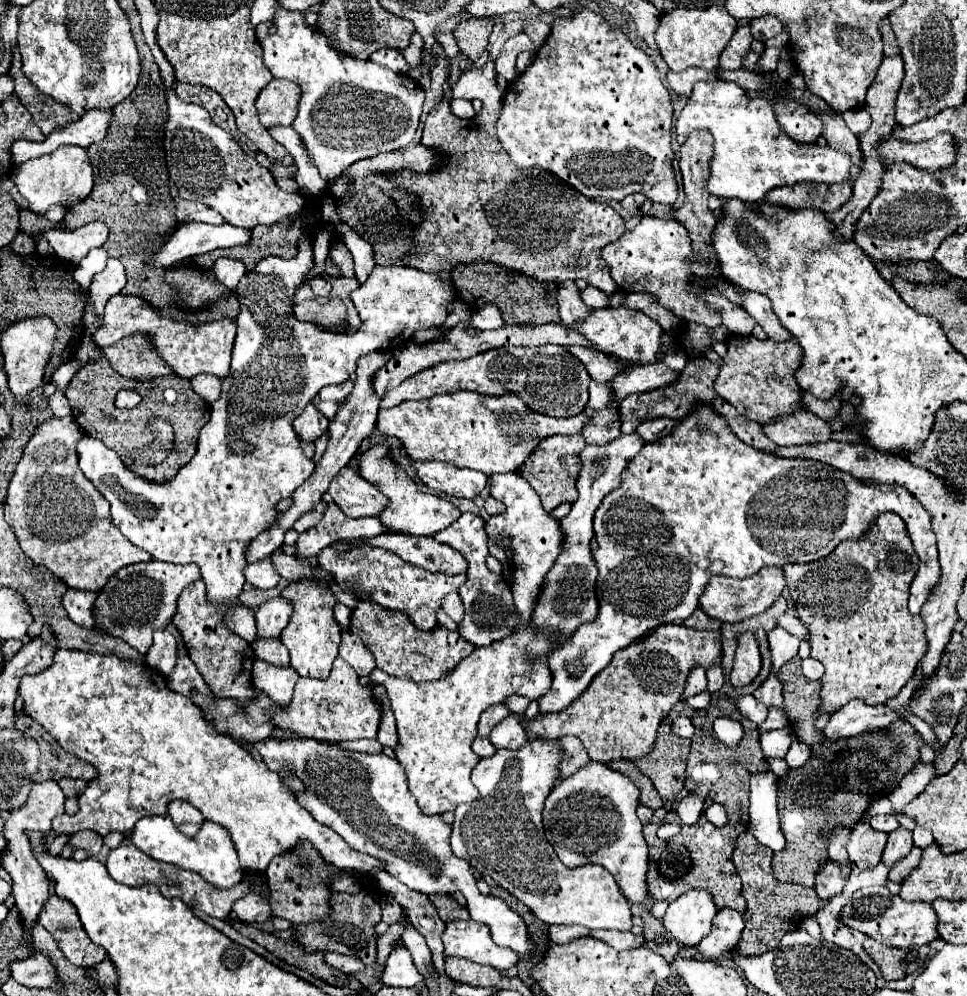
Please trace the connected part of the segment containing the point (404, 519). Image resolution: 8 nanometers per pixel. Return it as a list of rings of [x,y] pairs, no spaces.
[[[387,442],[371,444],[365,452],[357,452],[353,460],[357,464],[357,472],[371,484],[377,484],[377,488],[381,488],[385,496],[389,496],[389,508],[385,508],[385,512],[381,512],[379,516],[379,520],[385,524],[385,528],[389,528],[389,532],[433,536],[439,530],[451,526],[461,516],[461,510],[447,498],[421,492],[417,482],[399,464],[393,462],[393,458],[389,456]]]

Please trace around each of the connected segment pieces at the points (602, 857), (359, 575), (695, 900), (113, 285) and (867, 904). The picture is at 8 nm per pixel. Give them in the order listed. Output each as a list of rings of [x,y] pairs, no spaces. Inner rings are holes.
[[[591,760],[585,768],[579,768],[575,772],[575,776],[569,776],[555,784],[555,788],[551,790],[551,794],[545,800],[543,826],[545,826],[547,840],[553,844],[555,854],[559,856],[559,860],[565,866],[575,868],[575,866],[583,866],[583,864],[599,864],[599,866],[607,868],[613,874],[623,896],[629,902],[635,902],[643,912],[651,914],[653,906],[651,906],[649,890],[645,884],[649,856],[647,856],[645,838],[641,834],[643,824],[639,822],[639,818],[635,814],[637,806],[639,806],[639,790],[635,788],[635,784],[625,774],[609,768],[605,762]]]
[[[369,544],[355,546],[341,554],[333,546],[323,548],[321,554],[317,554],[317,566],[325,568],[325,572],[331,574],[333,582],[349,584],[353,588],[357,600],[369,600],[387,610],[403,612],[405,616],[409,616],[409,620],[413,624],[417,624],[419,630],[425,630],[425,632],[433,632],[439,626],[437,610],[441,608],[443,598],[451,592],[457,592],[459,586],[467,580],[465,574],[461,574],[461,576],[431,574],[423,568],[407,564],[397,554],[393,554],[385,548],[373,548]]]
[[[691,890],[673,900],[663,916],[663,926],[677,942],[687,946],[699,944],[711,932],[711,920],[717,914],[709,892]]]
[[[109,258],[103,272],[95,274],[91,286],[87,304],[83,308],[83,324],[89,332],[99,328],[99,322],[103,318],[103,308],[109,302],[111,296],[119,294],[126,284],[125,268],[117,258]]]
[[[887,886],[857,890],[853,894],[853,900],[843,908],[841,922],[893,948],[925,946],[941,938],[937,936],[937,912],[933,912],[933,906],[929,902],[905,902],[901,900],[901,896],[893,896]]]

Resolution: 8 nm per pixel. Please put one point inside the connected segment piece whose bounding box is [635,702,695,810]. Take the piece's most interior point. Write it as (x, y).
(666, 764)

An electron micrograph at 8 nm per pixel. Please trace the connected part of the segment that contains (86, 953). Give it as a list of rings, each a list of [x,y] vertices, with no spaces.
[[[53,881],[49,883],[49,898],[45,902],[45,908],[41,910],[39,924],[47,932],[51,932],[65,958],[75,966],[87,968],[101,962],[107,956],[105,948],[95,946],[89,940],[83,924],[79,922],[75,906],[69,900],[55,896]]]

